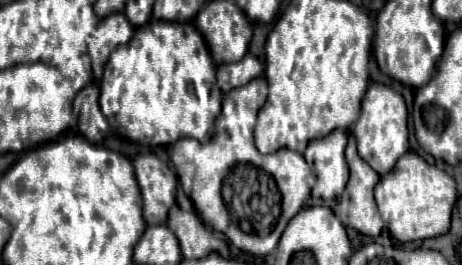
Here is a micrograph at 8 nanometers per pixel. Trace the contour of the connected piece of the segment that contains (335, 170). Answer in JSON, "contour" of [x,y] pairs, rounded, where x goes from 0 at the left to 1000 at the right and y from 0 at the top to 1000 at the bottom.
{"contour":[[[721,491],[721,506],[695,521],[695,528],[677,528],[665,551],[656,581],[665,626],[669,626],[669,664],[660,672],[669,694],[669,747],[673,740],[699,747],[699,755],[729,755],[738,747],[751,672],[755,672],[755,634],[747,611],[747,551],[751,551],[751,498],[747,491]]]}

